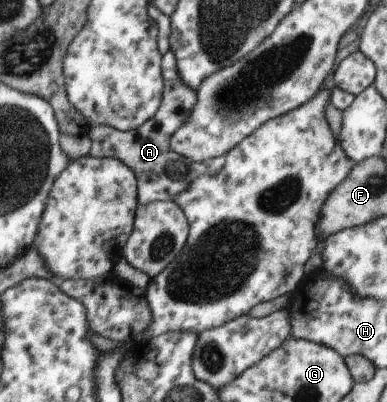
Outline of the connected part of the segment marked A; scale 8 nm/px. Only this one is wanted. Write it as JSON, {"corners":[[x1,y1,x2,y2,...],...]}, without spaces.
{"corners":[[168,49,163,56,161,72,166,72,166,104,162,104,162,112,158,112,158,116,154,115,135,129,121,131,108,125,98,125,89,132,92,145,88,155,99,159,117,158,136,173,140,205,175,200,193,180,202,175,216,174,225,163,225,155,195,163,171,149,171,136,189,119,197,101,197,94,179,79,174,53]]}

